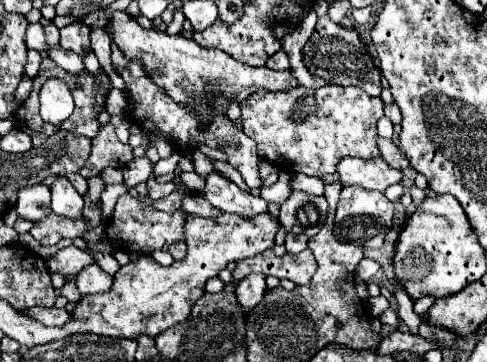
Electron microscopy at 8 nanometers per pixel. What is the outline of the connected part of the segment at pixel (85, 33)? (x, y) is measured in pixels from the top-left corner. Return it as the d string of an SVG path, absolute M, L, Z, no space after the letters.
M73 23L61 29L61 47L75 51L77 55L83 55L85 51L89 51L89 27L83 23Z

